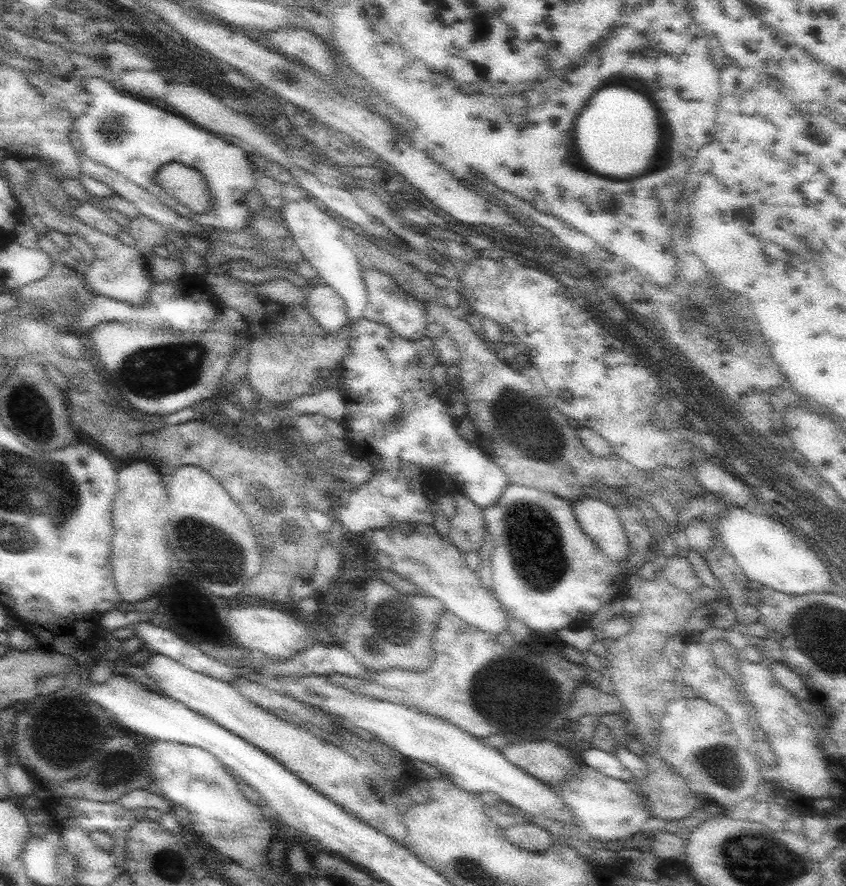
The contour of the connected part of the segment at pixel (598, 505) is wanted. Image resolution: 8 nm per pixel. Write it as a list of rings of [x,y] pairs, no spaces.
[[[583,498],[573,504],[581,530],[603,550],[611,562],[621,562],[629,554],[629,538],[613,504]]]

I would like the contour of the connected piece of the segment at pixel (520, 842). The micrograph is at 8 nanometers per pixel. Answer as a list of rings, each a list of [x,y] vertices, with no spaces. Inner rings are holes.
[[[527,818],[523,822],[515,822],[511,828],[507,828],[505,838],[513,846],[519,846],[529,852],[547,852],[547,848],[551,848],[551,844],[553,844],[553,836],[549,834],[549,830],[541,828],[539,824],[531,822]]]

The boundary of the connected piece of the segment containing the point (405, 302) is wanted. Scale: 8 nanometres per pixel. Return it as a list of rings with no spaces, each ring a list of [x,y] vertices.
[[[363,268],[363,280],[367,286],[367,308],[363,312],[363,318],[373,320],[377,324],[389,326],[393,332],[403,336],[405,340],[419,340],[427,334],[427,308],[423,302],[419,302],[415,296],[403,292],[403,288],[397,284],[397,280],[377,268]]]

